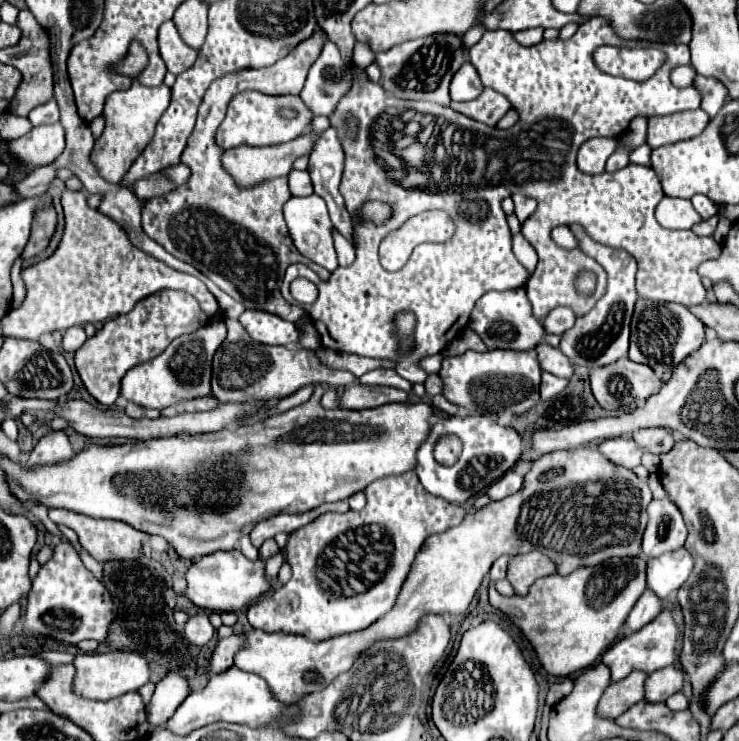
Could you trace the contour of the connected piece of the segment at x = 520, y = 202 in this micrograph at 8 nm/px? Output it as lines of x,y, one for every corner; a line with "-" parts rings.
513,194
513,202
515,202
515,214
517,214
519,222
525,222
537,210
535,198
529,198
523,194

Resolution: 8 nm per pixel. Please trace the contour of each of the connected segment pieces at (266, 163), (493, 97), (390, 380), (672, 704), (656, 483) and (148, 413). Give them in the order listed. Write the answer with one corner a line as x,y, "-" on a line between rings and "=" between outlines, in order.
309,132
309,134
303,134
301,138
295,138
293,142
275,144
275,146
261,146
261,148
237,146
237,148
225,152
225,170
229,170
229,174
233,174
233,178
241,186
253,186
253,184
259,184
261,180
287,176
297,158
311,154
311,150
315,146
315,140
317,140
317,134
=
483,88
481,96
475,98
475,100
469,100
469,102
459,102
457,106
451,106
453,110
473,118
473,120
479,120
483,124
489,124
489,126
497,126
497,122
513,108
511,102
497,90
493,88
=
385,368
371,370
371,372
363,374
359,378
359,382
365,384
365,386
391,386
391,388
399,388
399,390
403,390
407,394
411,394
411,390
413,390
411,382
401,378
395,370
385,370
=
677,692
677,694
673,694
673,696
669,696
667,698
667,702
665,702
673,712
681,711
689,707
689,700
686,696
683,696
681,692
=
657,472
649,474
649,478
647,478
653,498
669,498
669,494
663,490
660,481
660,476
=
131,402
127,404
125,412
127,412
127,416
131,416
131,418
159,418
159,416
161,416
157,410
147,410
147,408
135,406
135,404
131,404

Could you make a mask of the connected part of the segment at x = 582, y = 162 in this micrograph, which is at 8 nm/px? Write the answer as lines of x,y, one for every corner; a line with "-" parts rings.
596,137
587,140
577,153
577,166
581,172
599,174
605,170
607,158
619,148
619,138

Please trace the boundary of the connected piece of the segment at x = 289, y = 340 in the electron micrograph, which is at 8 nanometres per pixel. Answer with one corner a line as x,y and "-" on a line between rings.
246,309
239,321
255,342
284,346
298,343
299,330
291,322
285,322
283,318
269,312

